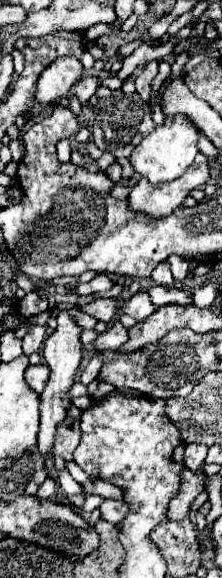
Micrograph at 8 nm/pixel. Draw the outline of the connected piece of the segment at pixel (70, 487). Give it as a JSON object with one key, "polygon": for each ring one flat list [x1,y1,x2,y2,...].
{"polygon":[[64,468,64,470,60,472,60,476,58,476,58,486,60,486,60,490,62,490,64,494,68,494,68,496,74,496,74,494,78,494,78,496,86,496,84,486,78,484,78,482,70,476,70,472,68,472,66,468]]}

